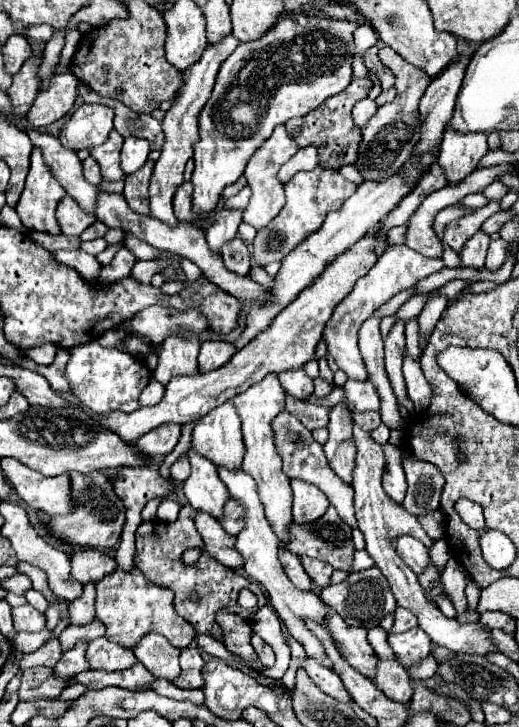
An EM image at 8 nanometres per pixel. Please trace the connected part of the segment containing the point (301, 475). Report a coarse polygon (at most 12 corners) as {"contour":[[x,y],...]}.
{"contour":[[288,411],[272,419],[290,479],[316,485],[348,527],[354,489],[326,463],[322,445]]}

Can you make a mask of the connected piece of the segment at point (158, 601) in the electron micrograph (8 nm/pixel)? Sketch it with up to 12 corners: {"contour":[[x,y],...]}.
{"contour":[[136,567],[96,583],[106,639],[132,649],[150,631],[178,649],[196,637],[174,591]]}

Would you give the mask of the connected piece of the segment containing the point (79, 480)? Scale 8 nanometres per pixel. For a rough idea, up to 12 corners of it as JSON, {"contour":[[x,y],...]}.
{"contour":[[102,471],[70,473],[72,513],[52,519],[76,547],[112,549],[124,503]]}

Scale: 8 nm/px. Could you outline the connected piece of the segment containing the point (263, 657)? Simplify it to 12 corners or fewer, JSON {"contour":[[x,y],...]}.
{"contour":[[252,633],[260,663],[274,665],[274,651],[256,633]]}

